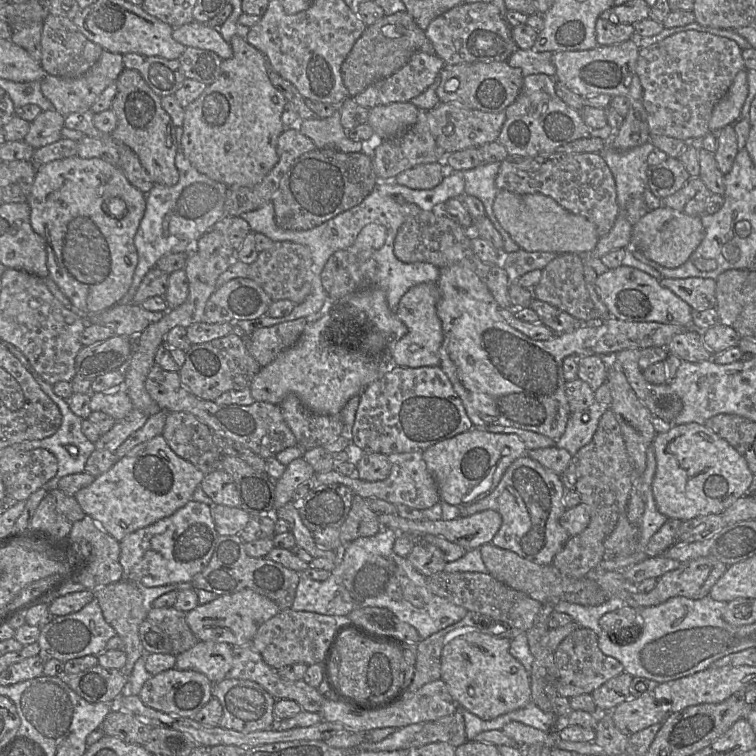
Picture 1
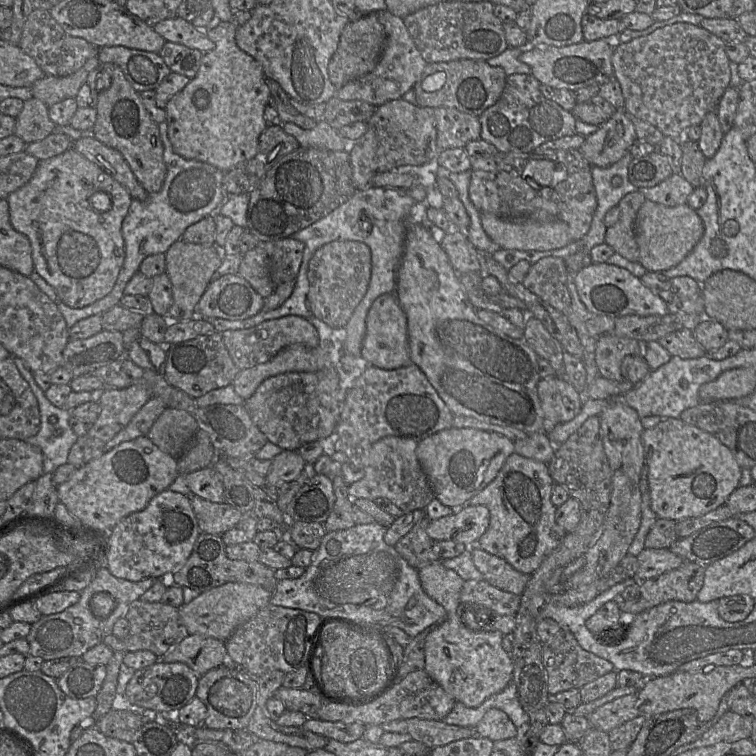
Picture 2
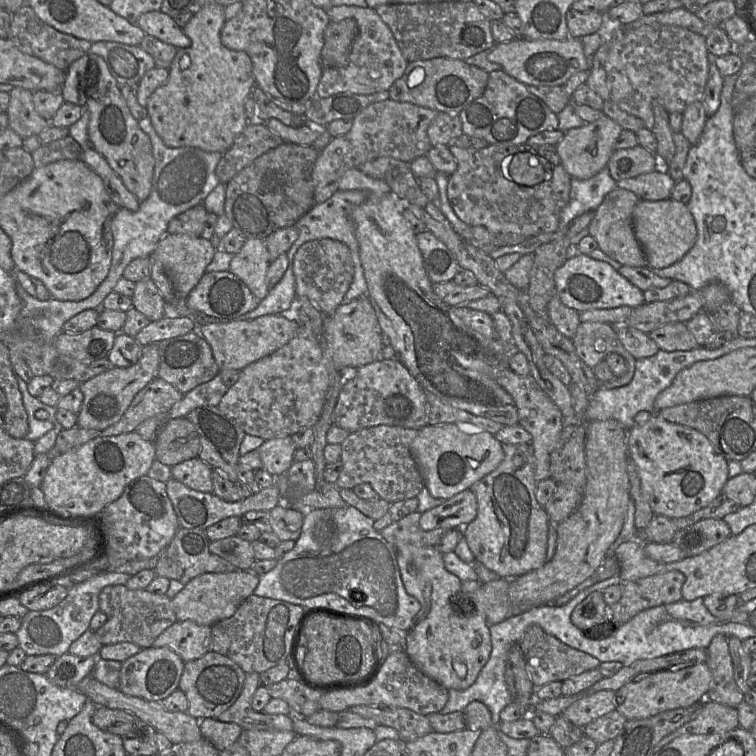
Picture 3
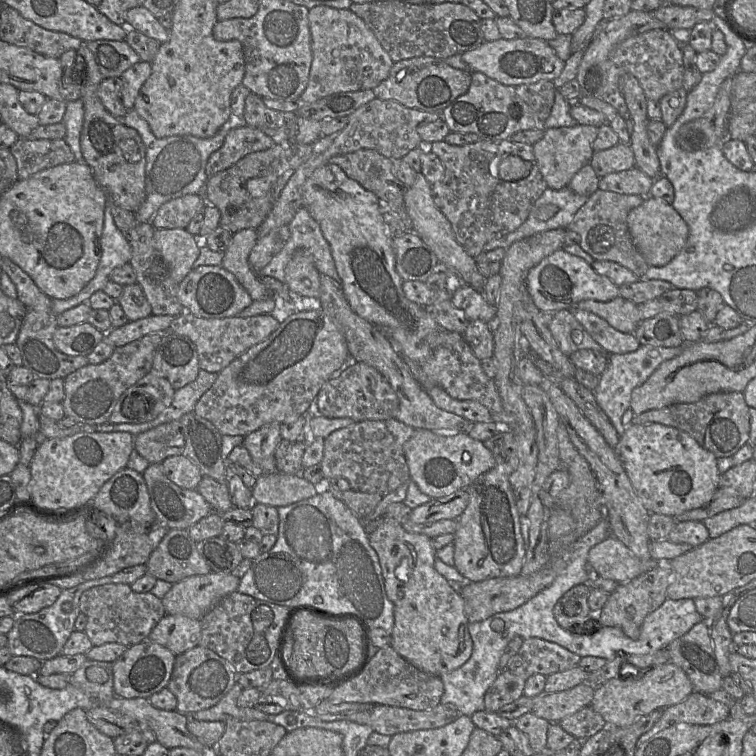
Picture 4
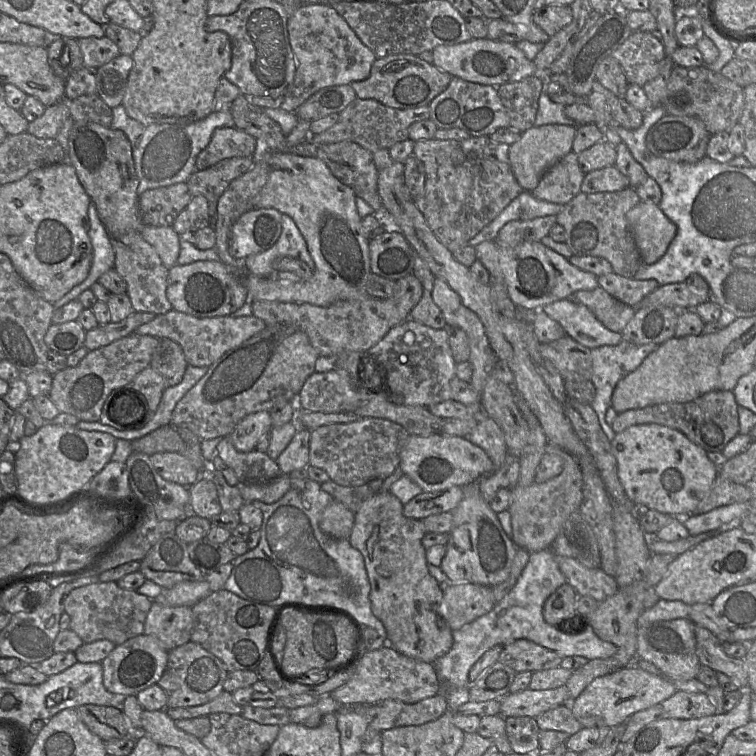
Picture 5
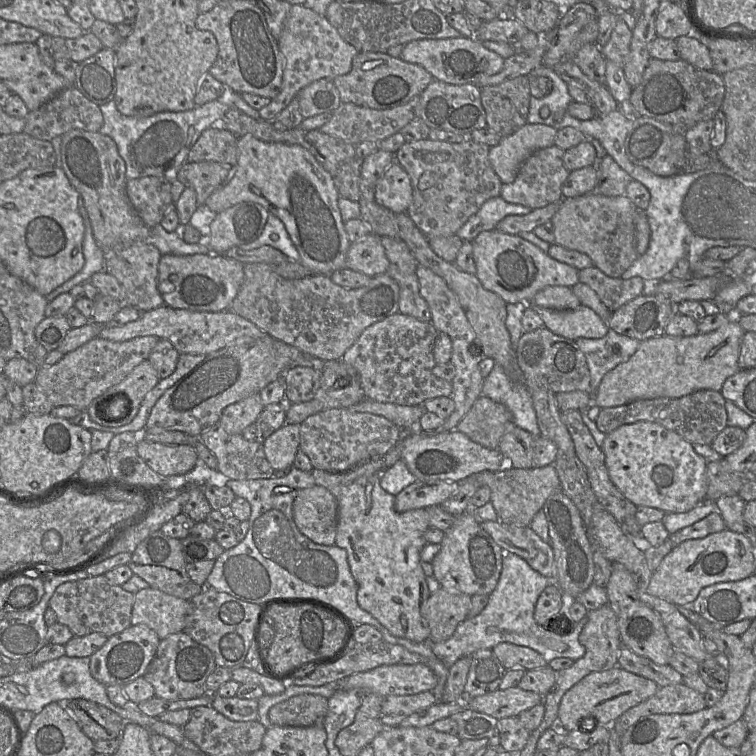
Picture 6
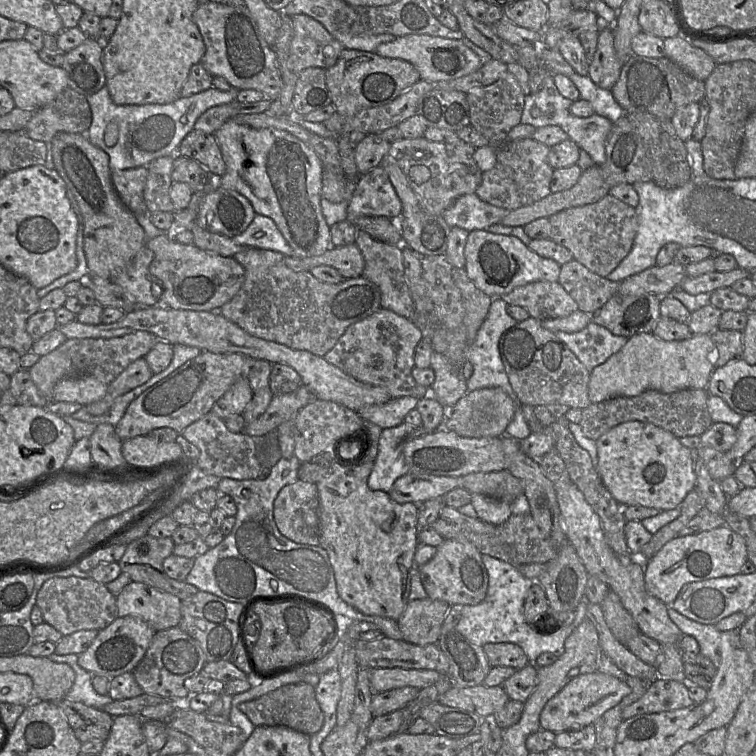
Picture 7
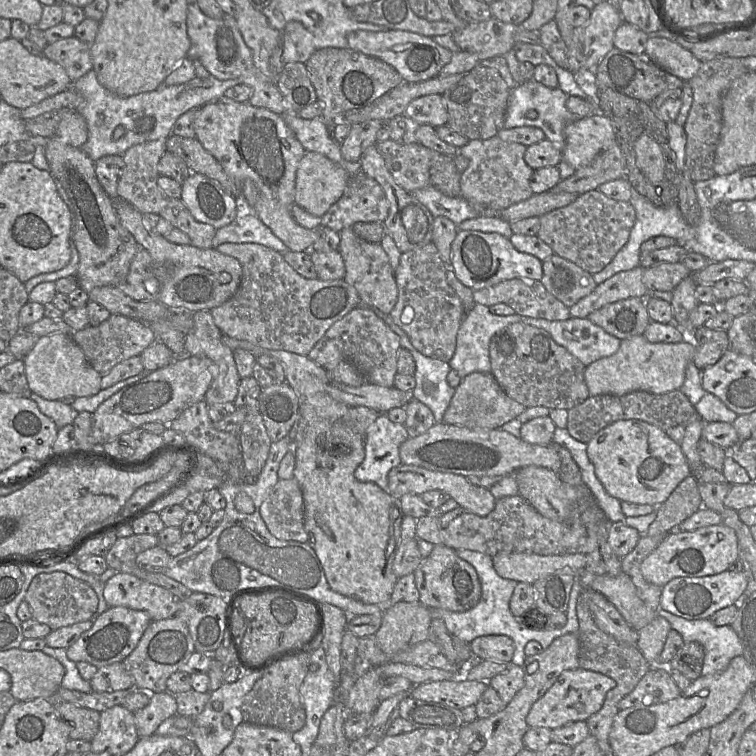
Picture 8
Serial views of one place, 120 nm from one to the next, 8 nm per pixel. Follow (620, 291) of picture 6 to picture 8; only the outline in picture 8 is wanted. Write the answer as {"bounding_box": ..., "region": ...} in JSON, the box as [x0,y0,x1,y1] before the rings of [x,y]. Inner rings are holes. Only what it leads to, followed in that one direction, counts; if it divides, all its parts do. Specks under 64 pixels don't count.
{"bounding_box":[540,254,598,307],"region":[[[557,254],[543,261],[540,282],[568,307],[591,294],[598,285],[590,273]]]}

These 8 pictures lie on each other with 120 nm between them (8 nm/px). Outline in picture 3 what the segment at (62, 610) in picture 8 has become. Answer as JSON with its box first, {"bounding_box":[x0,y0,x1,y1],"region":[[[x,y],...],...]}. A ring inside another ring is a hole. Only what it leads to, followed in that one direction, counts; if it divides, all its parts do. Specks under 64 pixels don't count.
{"bounding_box":[94,585,178,649],"region":[[[125,585],[103,588],[99,594],[99,611],[106,615],[107,620],[94,633],[103,645],[129,642],[142,649],[149,648],[163,631],[178,621],[171,599],[165,594],[153,594],[144,589],[130,590]]]}

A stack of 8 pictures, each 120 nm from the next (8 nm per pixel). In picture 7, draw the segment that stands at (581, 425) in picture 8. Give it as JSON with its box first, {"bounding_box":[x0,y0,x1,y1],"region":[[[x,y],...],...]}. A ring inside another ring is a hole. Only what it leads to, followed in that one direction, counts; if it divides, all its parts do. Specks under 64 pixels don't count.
{"bounding_box":[579,389,713,440],"region":[[[704,389],[681,390],[665,394],[647,390],[634,397],[615,397],[590,403],[582,409],[579,425],[583,434],[592,440],[598,439],[611,428],[628,421],[652,423],[678,438],[701,436],[713,424],[707,408],[709,393]]]}

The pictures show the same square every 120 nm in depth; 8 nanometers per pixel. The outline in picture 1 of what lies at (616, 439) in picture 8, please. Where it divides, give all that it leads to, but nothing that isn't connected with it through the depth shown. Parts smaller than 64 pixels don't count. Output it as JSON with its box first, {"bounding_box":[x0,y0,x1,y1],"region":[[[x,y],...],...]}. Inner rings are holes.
{"bounding_box":[652,424,753,521],"region":[[[673,424],[667,432],[655,435],[652,447],[656,457],[656,472],[652,482],[653,496],[658,511],[668,518],[685,521],[709,514],[722,514],[738,498],[745,495],[751,485],[753,473],[743,456],[704,424]]]}

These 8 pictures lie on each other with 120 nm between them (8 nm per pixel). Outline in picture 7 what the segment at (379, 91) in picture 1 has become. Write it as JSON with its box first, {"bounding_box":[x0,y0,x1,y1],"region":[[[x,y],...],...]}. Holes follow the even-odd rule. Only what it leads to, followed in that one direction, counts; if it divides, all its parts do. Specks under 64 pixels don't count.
{"bounding_box":[194,14,345,134],"region":[[[297,14],[291,17],[292,38],[287,67],[296,75],[309,67],[324,70],[332,67],[345,49],[326,28],[312,17]],[[262,99],[253,103],[233,101],[228,104],[211,107],[197,119],[194,130],[205,134],[214,134],[226,121],[236,115],[264,113],[271,103],[268,99]]]}

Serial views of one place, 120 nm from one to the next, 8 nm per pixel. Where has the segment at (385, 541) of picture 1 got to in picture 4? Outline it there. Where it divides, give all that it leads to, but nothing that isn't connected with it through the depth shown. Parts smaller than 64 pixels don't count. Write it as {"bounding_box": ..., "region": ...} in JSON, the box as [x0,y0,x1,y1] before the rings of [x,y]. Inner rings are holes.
{"bounding_box":[238,491,394,633],"region":[[[328,491],[277,509],[279,527],[276,543],[269,551],[251,559],[248,570],[240,578],[238,592],[286,607],[309,604],[334,613],[353,612],[362,616],[369,628],[382,628],[391,633],[394,604],[386,594],[382,567],[369,542],[365,520]]]}

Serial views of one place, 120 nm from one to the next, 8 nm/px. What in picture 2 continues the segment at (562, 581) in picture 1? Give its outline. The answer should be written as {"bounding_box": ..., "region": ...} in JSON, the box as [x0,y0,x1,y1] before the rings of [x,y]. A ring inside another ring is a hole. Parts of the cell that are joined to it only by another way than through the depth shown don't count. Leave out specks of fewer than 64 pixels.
{"bounding_box":[471,545,530,595],"region":[[[471,545],[472,560],[489,584],[517,595],[523,594],[530,575],[517,571],[506,560]]]}

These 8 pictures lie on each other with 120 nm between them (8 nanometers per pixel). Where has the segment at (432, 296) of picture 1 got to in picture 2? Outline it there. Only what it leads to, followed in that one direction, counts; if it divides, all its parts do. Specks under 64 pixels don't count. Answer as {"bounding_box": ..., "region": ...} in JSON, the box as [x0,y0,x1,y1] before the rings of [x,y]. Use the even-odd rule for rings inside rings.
{"bounding_box":[361,293,412,369],"region":[[[395,293],[381,295],[372,303],[367,314],[361,355],[369,365],[383,369],[396,369],[412,364],[407,317]]]}

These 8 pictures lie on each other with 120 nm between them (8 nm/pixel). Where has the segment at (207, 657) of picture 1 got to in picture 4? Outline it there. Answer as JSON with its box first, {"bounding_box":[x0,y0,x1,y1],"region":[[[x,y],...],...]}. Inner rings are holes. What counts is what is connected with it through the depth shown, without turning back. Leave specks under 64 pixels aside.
{"bounding_box":[149,614,200,655],"region":[[[166,614],[152,629],[149,640],[167,648],[175,655],[182,654],[200,645],[200,621]]]}

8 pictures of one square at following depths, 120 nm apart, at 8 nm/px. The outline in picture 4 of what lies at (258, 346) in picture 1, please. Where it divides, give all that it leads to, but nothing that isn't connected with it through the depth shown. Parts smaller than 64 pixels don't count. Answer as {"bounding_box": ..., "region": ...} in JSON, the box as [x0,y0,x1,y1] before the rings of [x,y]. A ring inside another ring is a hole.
{"bounding_box":[169,312,280,374],"region":[[[185,312],[174,317],[169,332],[188,337],[196,346],[200,369],[218,374],[249,348],[269,337],[280,323],[271,315],[256,315],[248,318],[233,316],[215,319],[198,317]]]}

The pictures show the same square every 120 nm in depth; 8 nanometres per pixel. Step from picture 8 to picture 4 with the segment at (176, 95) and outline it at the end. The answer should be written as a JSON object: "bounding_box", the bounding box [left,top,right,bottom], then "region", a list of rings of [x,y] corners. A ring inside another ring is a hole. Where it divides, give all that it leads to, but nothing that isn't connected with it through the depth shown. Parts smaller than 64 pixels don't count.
{"bounding_box":[121,109,231,223],"region":[[[133,109],[127,112],[121,122],[139,133],[146,148],[145,199],[135,212],[135,218],[140,223],[150,223],[159,207],[172,199],[202,193],[208,179],[205,171],[207,161],[223,145],[225,136],[231,130],[227,129],[225,123],[210,138],[188,135],[157,138],[148,123]]]}

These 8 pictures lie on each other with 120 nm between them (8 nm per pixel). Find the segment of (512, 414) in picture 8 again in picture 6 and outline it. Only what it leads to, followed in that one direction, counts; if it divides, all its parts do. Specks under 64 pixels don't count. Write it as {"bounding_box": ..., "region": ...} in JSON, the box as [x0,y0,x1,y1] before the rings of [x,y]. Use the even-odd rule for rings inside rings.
{"bounding_box":[455,395,512,449],"region":[[[481,395],[455,430],[488,449],[498,449],[510,423],[512,414],[505,405]]]}

